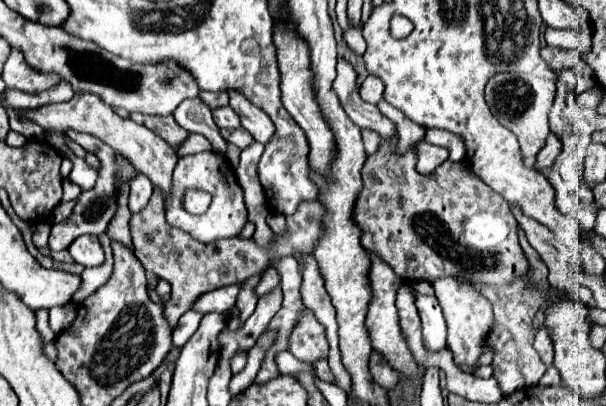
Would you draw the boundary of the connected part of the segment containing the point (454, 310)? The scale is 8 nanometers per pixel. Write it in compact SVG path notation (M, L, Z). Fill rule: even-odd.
M442 277L432 283L436 291L436 299L440 301L440 307L444 309L446 325L448 325L448 347L454 355L456 365L466 365L472 371L478 369L478 359L486 351L486 339L494 325L494 315L490 303L470 285L458 283L454 277Z

